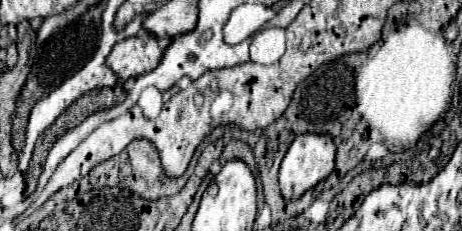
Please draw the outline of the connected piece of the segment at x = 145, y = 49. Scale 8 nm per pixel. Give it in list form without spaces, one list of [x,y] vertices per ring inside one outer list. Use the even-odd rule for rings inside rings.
[[[143,31],[141,35],[119,41],[107,57],[107,65],[119,79],[127,81],[131,77],[143,75],[145,71],[153,71],[153,67],[157,67],[161,61],[161,55],[163,49],[159,47],[157,37]]]

